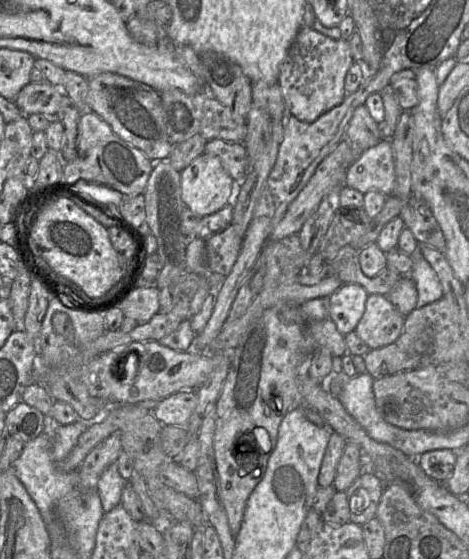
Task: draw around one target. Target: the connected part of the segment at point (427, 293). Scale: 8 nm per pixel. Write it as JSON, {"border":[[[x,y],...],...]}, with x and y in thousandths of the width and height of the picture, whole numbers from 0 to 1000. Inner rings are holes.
{"border":[[[889,451],[874,497],[887,510],[891,535],[887,551],[904,549],[945,531],[942,510],[919,474]]]}

